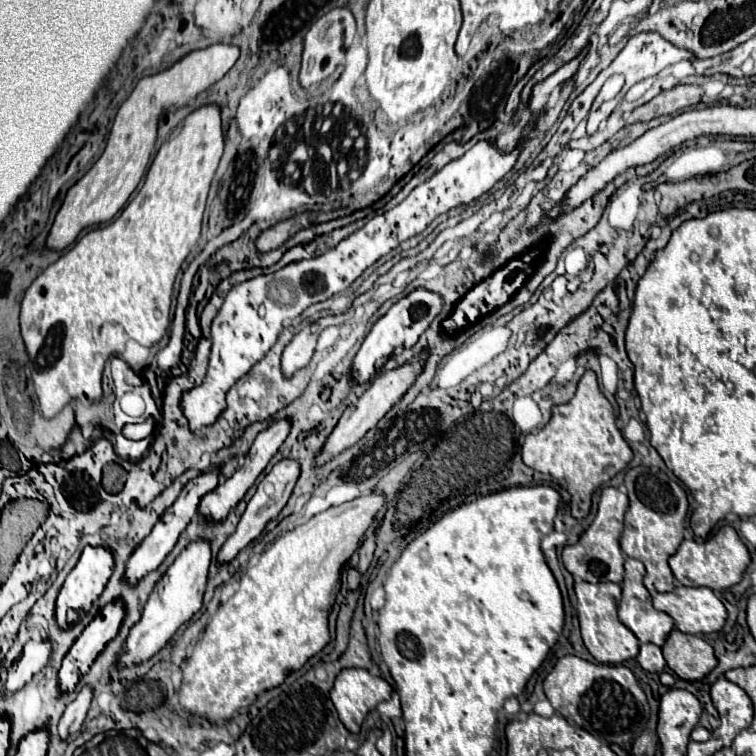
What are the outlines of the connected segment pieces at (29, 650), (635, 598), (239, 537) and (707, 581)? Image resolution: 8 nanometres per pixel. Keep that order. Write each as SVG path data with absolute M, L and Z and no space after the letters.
M50 639L40 641L28 641L24 645L22 657L8 669L8 681L6 681L6 695L12 695L14 691L22 689L32 675L36 675L42 667L46 667L50 655L52 655L54 643Z
M628 557L626 563L624 563L624 569L626 569L626 573L624 573L624 581L622 581L622 599L618 603L618 617L642 643L654 643L654 645L662 647L666 637L668 637L668 633L674 629L674 621L672 621L672 617L668 613L656 611L652 607L650 593L648 593L648 589L642 583L642 579L644 579L642 561Z
M282 459L272 467L272 471L260 481L254 497L248 501L248 507L246 507L246 511L240 517L240 523L236 527L236 533L232 533L230 539L224 543L224 547L220 549L218 561L222 561L222 563L232 561L244 547L248 547L254 539L258 539L262 535L268 521L276 519L280 515L280 511L286 507L286 503L288 503L288 499L290 499L290 495L292 495L292 491L296 487L298 477L300 477L300 463L294 461L294 459Z
M730 525L720 527L720 531L716 531L704 543L682 541L678 551L670 557L670 569L682 585L686 585L686 587L708 587L712 591L722 591L722 589L736 585L742 579L742 573L748 567L748 563L750 563L748 549L742 543L742 539L738 537L736 529L732 529Z

